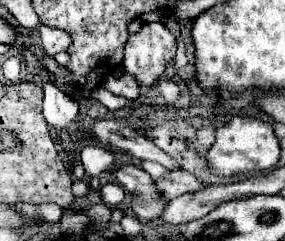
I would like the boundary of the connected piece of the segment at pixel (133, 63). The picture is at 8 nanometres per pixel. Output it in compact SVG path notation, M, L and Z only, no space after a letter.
M143 22L141 30L131 34L125 44L123 68L139 86L155 84L177 50L175 36L163 22Z

